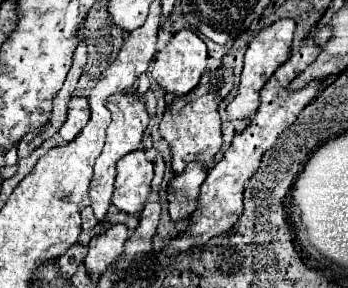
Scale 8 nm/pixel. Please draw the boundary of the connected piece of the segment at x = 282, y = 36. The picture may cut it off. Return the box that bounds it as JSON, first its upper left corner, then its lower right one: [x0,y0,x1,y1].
[226,18,294,120]

